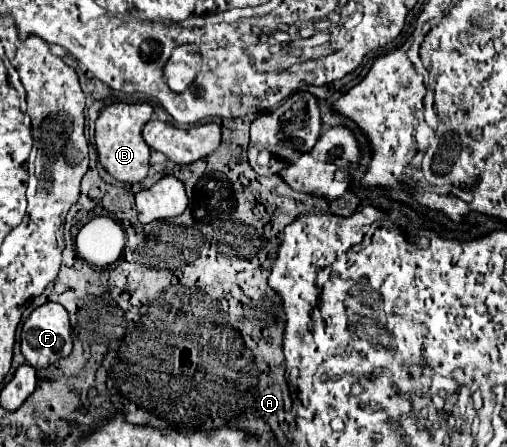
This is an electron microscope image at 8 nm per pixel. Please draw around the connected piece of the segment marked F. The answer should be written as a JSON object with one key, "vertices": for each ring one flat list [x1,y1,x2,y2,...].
{"vertices":[[46,303,46,305,34,309,32,315,24,321,20,337,22,337,20,351,26,359,26,363,32,365,34,369,44,369,56,361,60,361,62,357,70,355,70,351,72,351,72,329,70,329,68,313,60,303]]}

